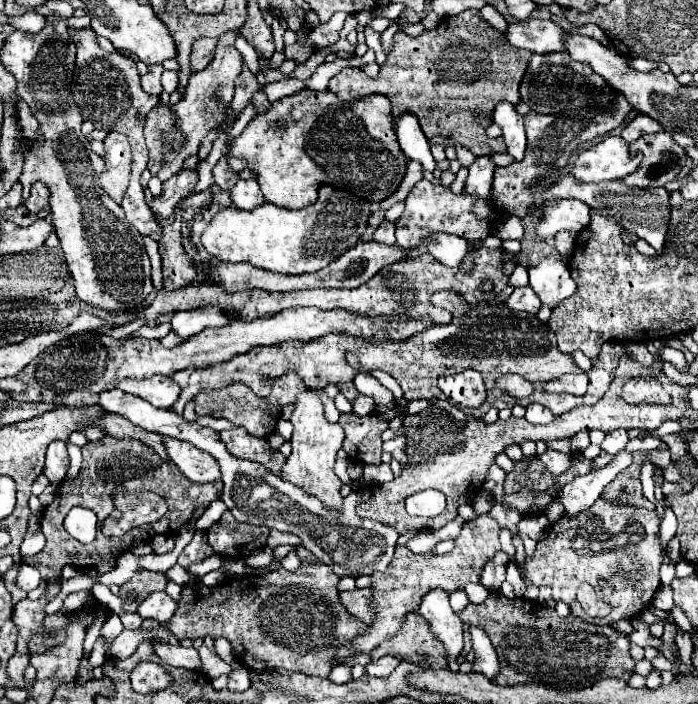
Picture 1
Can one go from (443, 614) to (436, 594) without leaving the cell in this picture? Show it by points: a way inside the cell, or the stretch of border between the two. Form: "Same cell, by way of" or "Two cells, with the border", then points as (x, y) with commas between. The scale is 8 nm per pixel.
Same cell, by way of (436, 604)

